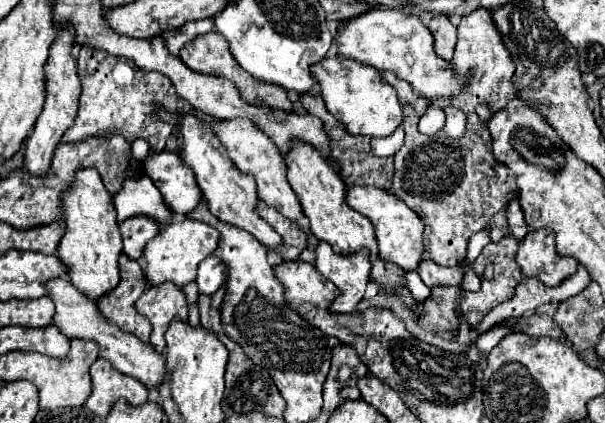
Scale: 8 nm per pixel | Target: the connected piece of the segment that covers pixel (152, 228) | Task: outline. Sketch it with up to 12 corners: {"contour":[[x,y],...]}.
{"contour":[[149,216],[119,222],[123,252],[137,260],[161,226]]}

